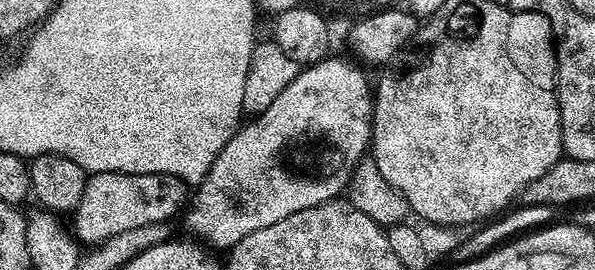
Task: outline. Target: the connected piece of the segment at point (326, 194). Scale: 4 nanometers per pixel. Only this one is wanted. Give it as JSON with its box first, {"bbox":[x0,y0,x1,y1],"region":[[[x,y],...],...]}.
{"bbox":[184,57,374,249],"region":[[[325,57],[318,63],[305,66],[300,75],[294,77],[294,81],[290,81],[290,85],[286,85],[286,89],[282,89],[282,93],[278,93],[278,97],[274,97],[274,101],[270,101],[270,105],[265,111],[261,111],[259,115],[249,118],[247,122],[237,127],[236,132],[230,137],[230,141],[226,141],[226,145],[218,153],[214,165],[206,173],[204,180],[195,188],[196,196],[193,199],[191,196],[190,206],[187,208],[187,211],[189,211],[184,223],[197,235],[193,235],[197,240],[203,241],[209,248],[224,247],[223,249],[231,249],[234,245],[238,245],[238,241],[242,241],[242,237],[246,237],[258,229],[266,229],[266,225],[275,225],[276,222],[282,221],[282,217],[290,217],[290,213],[298,213],[302,209],[310,209],[323,203],[329,203],[331,199],[345,194],[353,169],[360,164],[360,160],[369,150],[372,141],[374,91],[370,83],[368,87],[367,77],[359,71],[361,68],[355,62],[352,62],[352,64],[347,63],[344,59],[332,58]]]}

